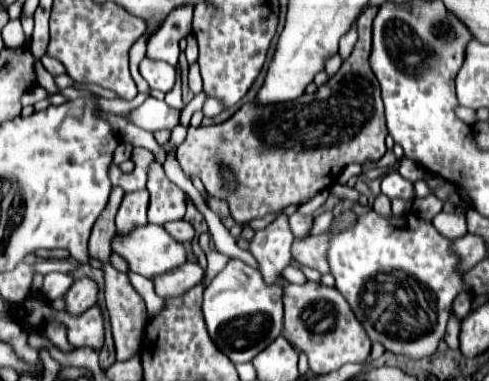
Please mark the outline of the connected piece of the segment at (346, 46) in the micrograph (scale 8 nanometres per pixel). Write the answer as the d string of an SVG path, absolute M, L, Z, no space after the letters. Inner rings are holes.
M352 26L352 30L346 36L342 36L342 40L340 40L340 52L338 54L342 56L342 60L346 60L350 56L354 44L356 44L356 26Z

